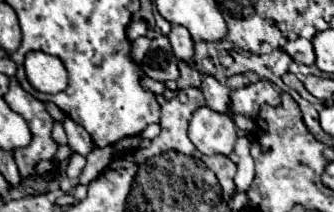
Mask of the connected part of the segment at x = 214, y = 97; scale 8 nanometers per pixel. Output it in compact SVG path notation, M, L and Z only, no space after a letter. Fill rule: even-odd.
M205 75L203 83L201 83L201 91L205 95L207 107L211 107L219 113L227 113L227 93L229 93L229 89L225 85L221 85L215 77Z

